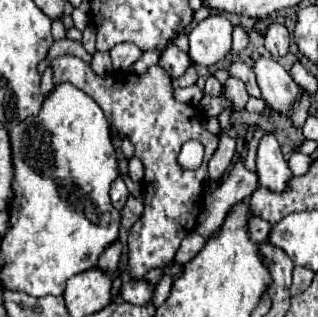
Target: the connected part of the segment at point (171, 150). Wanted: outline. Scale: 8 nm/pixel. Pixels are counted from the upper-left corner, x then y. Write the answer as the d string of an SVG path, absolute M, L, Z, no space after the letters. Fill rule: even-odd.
M74 55L56 57L52 61L44 59L38 65L38 71L44 73L48 67L52 67L54 71L56 85L68 81L86 95L90 95L100 105L110 129L116 131L120 139L128 137L132 141L136 157L144 165L142 187L146 191L146 209L138 225L132 225L128 237L130 245L128 271L132 279L142 279L150 269L164 267L166 263L170 263L176 251L180 249L182 239L196 227L206 191L208 177L206 165L218 149L218 137L202 127L204 113L200 107L192 107L188 103L180 103L174 99L170 75L158 63L148 67L148 71L142 75L134 71L114 71L106 77L96 75L90 63ZM190 139L200 141L206 149L204 163L196 171L186 171L176 163L180 147Z

